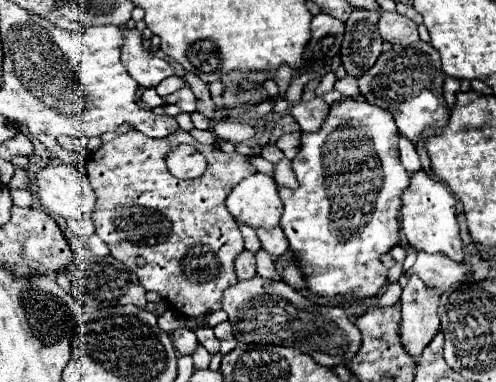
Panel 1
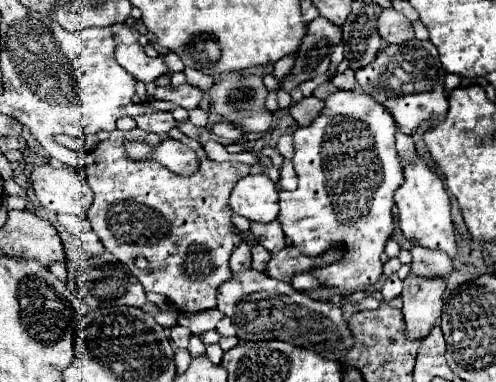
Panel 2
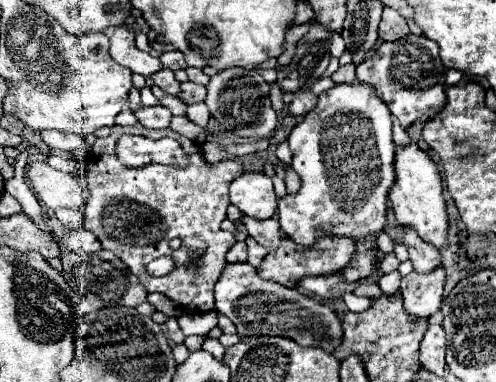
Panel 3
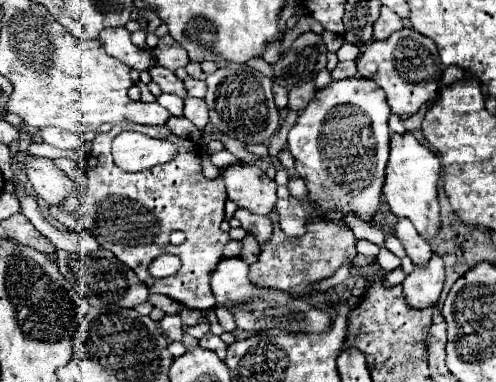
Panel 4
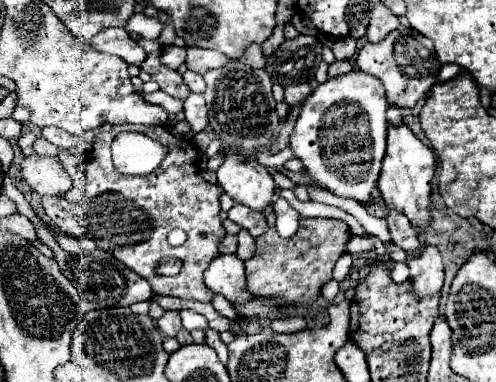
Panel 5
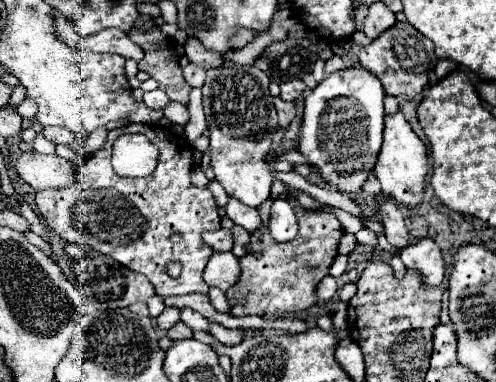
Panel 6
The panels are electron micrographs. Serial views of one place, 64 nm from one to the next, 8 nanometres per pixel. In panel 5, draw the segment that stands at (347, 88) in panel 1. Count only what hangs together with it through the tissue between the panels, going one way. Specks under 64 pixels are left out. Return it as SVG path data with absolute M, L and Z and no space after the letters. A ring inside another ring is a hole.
M336 60L328 66L328 76L338 76L338 74L346 74L352 70L352 64L348 60Z

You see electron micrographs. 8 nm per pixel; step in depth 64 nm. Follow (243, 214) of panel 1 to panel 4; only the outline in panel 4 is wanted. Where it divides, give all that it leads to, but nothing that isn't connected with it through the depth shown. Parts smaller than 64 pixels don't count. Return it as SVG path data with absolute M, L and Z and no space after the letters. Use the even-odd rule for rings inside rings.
M244 162L230 164L222 170L220 178L226 184L228 198L254 214L268 214L276 204L276 182L266 176L258 166Z

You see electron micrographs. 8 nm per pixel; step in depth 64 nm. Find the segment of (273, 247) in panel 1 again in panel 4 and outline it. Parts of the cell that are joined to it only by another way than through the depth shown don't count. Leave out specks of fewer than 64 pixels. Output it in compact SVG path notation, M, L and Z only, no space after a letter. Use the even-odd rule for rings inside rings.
M238 208L238 210L234 212L234 218L236 218L236 220L242 224L242 228L244 228L248 234L252 234L260 244L262 244L264 240L268 240L268 236L272 234L272 222L270 222L268 216L258 216L258 214L252 214L252 212L244 210L244 208Z

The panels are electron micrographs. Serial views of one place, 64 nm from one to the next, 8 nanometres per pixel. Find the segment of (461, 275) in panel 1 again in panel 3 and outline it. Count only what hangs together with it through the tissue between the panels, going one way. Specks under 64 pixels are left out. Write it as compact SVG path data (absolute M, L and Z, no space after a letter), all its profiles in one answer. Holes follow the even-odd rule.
M404 226L402 230L404 230L404 246L408 248L416 272L430 272L432 268L436 268L436 264L442 264L442 256L432 244L420 240L420 236L410 226Z

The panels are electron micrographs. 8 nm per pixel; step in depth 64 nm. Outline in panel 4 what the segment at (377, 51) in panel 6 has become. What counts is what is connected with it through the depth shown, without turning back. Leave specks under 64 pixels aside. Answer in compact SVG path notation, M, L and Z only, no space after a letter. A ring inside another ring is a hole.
M402 28L384 42L370 42L358 56L356 64L362 78L374 80L386 92L386 100L392 112L400 118L406 118L414 114L422 104L436 100L440 78L446 68L436 56L436 44L412 28Z

